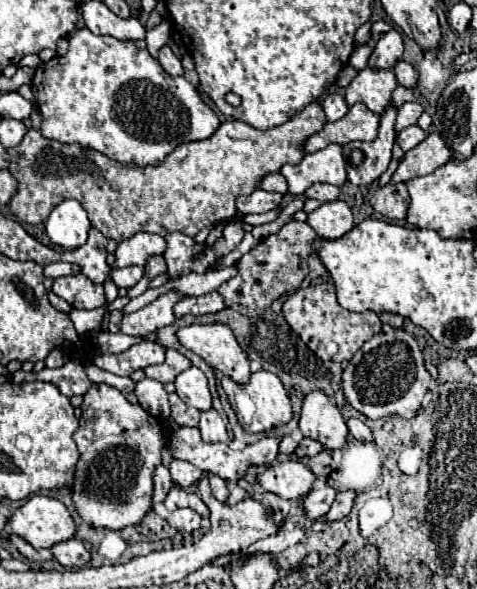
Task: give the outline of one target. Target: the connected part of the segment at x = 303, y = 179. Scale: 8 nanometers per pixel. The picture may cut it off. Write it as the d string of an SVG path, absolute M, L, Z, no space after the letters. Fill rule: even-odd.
M329 145L321 151L307 153L297 165L283 165L283 177L289 183L289 193L301 197L313 183L325 181L341 187L347 181L341 145Z

